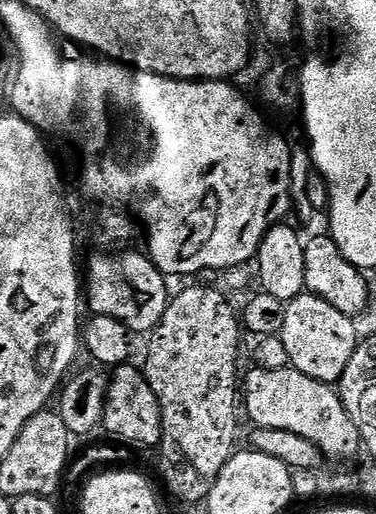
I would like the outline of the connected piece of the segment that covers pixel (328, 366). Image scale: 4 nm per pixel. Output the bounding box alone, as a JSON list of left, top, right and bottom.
[279,293,358,381]

